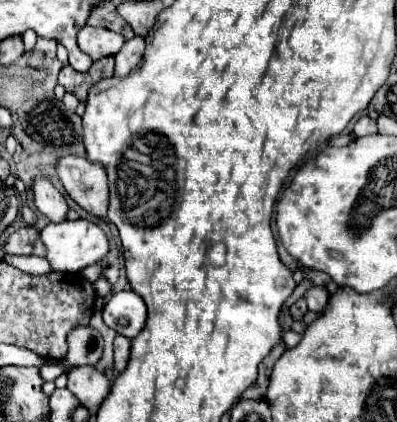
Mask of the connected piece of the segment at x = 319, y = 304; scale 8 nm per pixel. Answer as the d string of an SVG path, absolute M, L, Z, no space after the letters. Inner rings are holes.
M313 287L311 291L307 291L305 297L307 297L307 303L309 303L309 309L323 311L325 309L325 303L327 303L327 295L329 293L325 293L325 289L319 289L319 287ZM315 295L319 295L319 299Z

